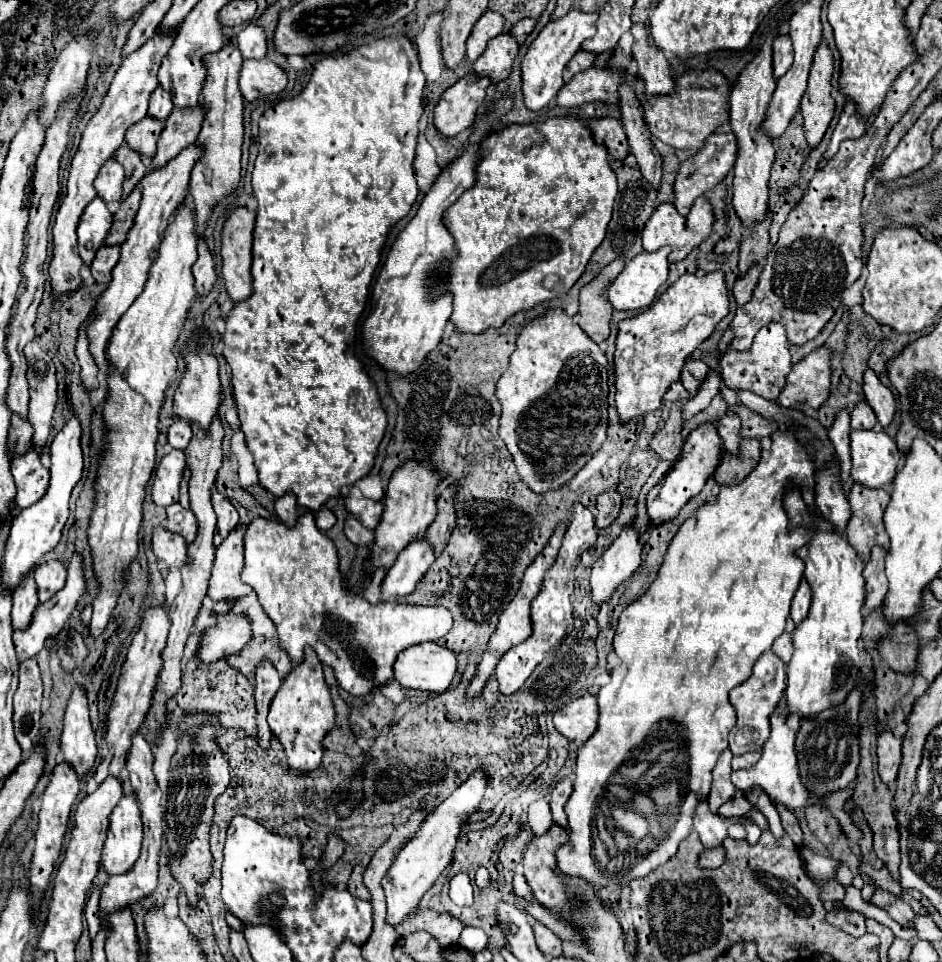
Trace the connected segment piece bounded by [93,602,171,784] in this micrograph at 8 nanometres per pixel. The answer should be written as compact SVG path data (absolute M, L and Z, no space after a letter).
M167 602L151 606L145 610L143 620L139 630L133 636L133 642L129 646L127 658L123 662L121 668L121 678L117 682L117 690L113 694L111 700L111 708L107 712L107 728L105 728L105 742L107 742L107 756L103 758L103 762L95 768L93 778L101 784L107 776L119 776L119 770L125 764L125 756L129 752L129 744L131 744L131 736L135 730L139 730L141 722L145 720L149 708L151 708L151 698L153 692L157 688L157 680L159 680L159 672L161 672L161 650L165 648L165 640L167 640L167 632L171 628L169 616L167 616Z

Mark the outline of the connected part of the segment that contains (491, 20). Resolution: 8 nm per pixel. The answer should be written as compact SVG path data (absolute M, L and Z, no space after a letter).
M487 10L475 22L475 26L471 30L471 36L467 38L467 60L469 62L475 62L481 56L481 52L485 52L487 42L503 32L503 24L505 24L503 16L497 16L491 10Z

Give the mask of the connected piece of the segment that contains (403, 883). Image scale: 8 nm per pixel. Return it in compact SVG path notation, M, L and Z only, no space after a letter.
M475 772L467 782L463 782L455 794L451 794L445 802L437 806L433 814L425 818L417 834L401 848L397 858L393 860L391 868L387 870L381 886L387 898L387 924L399 926L421 902L423 894L433 886L433 882L441 876L441 872L451 864L451 856L459 838L459 832L467 818L477 810L477 804L483 798L487 786L487 778L481 772Z

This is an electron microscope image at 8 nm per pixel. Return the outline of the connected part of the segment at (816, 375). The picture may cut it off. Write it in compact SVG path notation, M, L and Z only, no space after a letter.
M821 346L809 356L805 356L799 364L795 364L791 374L787 376L785 388L777 398L777 404L783 408L805 404L817 410L829 396L831 386L829 356L831 352L825 346Z

